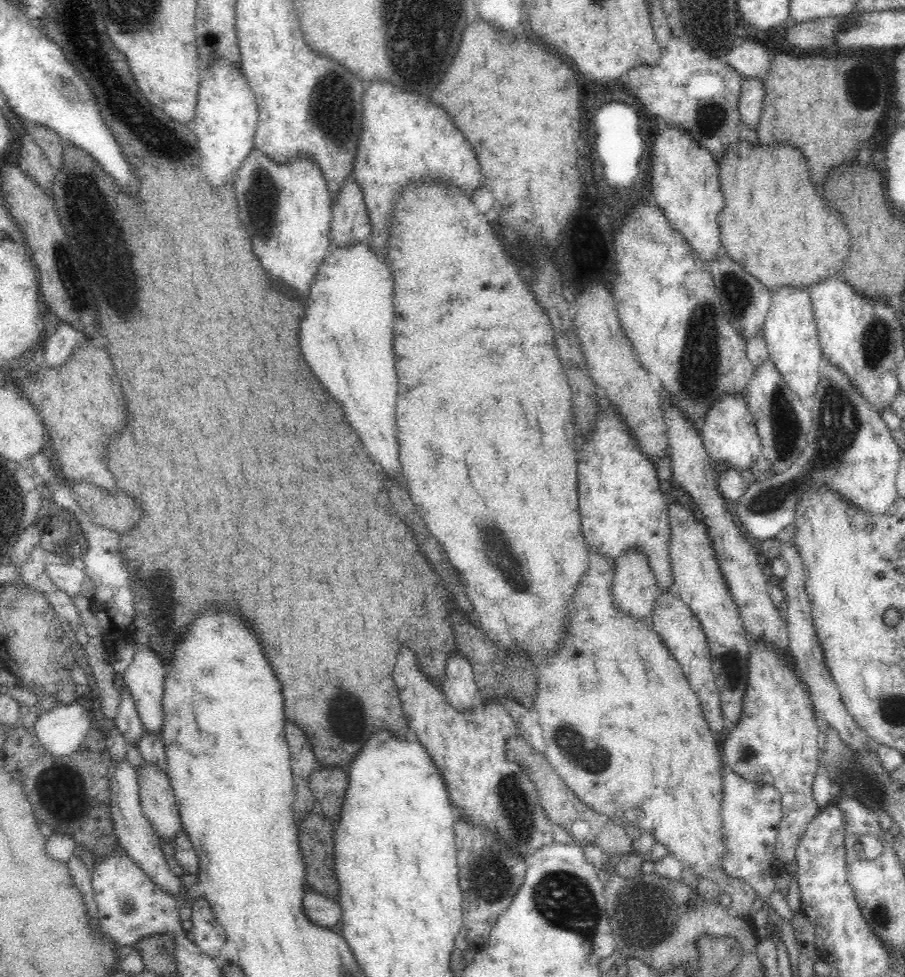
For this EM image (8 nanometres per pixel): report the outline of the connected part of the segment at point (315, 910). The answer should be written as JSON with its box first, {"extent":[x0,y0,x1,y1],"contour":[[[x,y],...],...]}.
{"extent":[302,889,342,928],"contour":[[[309,889],[302,899],[302,908],[316,926],[330,928],[340,922],[342,907],[339,903]]]}

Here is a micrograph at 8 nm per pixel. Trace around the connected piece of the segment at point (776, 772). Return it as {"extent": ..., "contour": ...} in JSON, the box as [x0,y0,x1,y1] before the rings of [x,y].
{"extent":[721,639,820,878],"contour":[[[756,639],[750,640],[750,672],[748,675],[748,686],[746,688],[746,696],[744,696],[744,707],[740,717],[740,720],[732,727],[732,730],[728,733],[726,732],[726,738],[721,742],[722,744],[722,760],[723,766],[730,767],[735,774],[740,775],[740,777],[748,781],[760,781],[772,785],[774,789],[778,790],[781,794],[780,807],[782,807],[782,814],[780,816],[780,822],[777,830],[777,838],[774,848],[774,858],[777,864],[788,871],[790,878],[792,878],[793,870],[790,868],[792,861],[795,856],[795,848],[798,846],[802,835],[806,832],[808,823],[819,813],[818,805],[816,804],[815,798],[813,797],[813,780],[818,771],[818,739],[820,738],[820,728],[818,727],[818,722],[816,721],[816,716],[814,715],[814,707],[812,707],[810,693],[807,687],[803,683],[800,677],[787,666],[787,662],[781,658],[779,652],[775,652],[774,648],[767,646],[765,642],[757,642]]]}

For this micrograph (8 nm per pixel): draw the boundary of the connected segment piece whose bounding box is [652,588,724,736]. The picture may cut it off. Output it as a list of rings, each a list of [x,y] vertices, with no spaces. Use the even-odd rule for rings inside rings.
[[[674,588],[661,592],[657,596],[653,618],[653,630],[659,636],[663,646],[670,652],[670,655],[678,662],[686,675],[691,690],[695,692],[701,705],[708,726],[714,734],[719,735],[723,730],[723,716],[721,713],[721,697],[719,688],[715,684],[715,678],[711,672],[711,653],[708,642],[701,628],[698,618],[690,611],[688,605],[678,596]]]

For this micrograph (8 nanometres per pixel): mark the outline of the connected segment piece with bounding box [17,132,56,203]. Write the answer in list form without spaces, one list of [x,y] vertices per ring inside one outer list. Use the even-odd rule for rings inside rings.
[[[25,132],[24,136],[20,137],[22,138],[22,148],[20,148],[17,157],[20,169],[55,203],[56,195],[53,193],[53,181],[56,180],[56,171],[52,169],[34,139]]]

